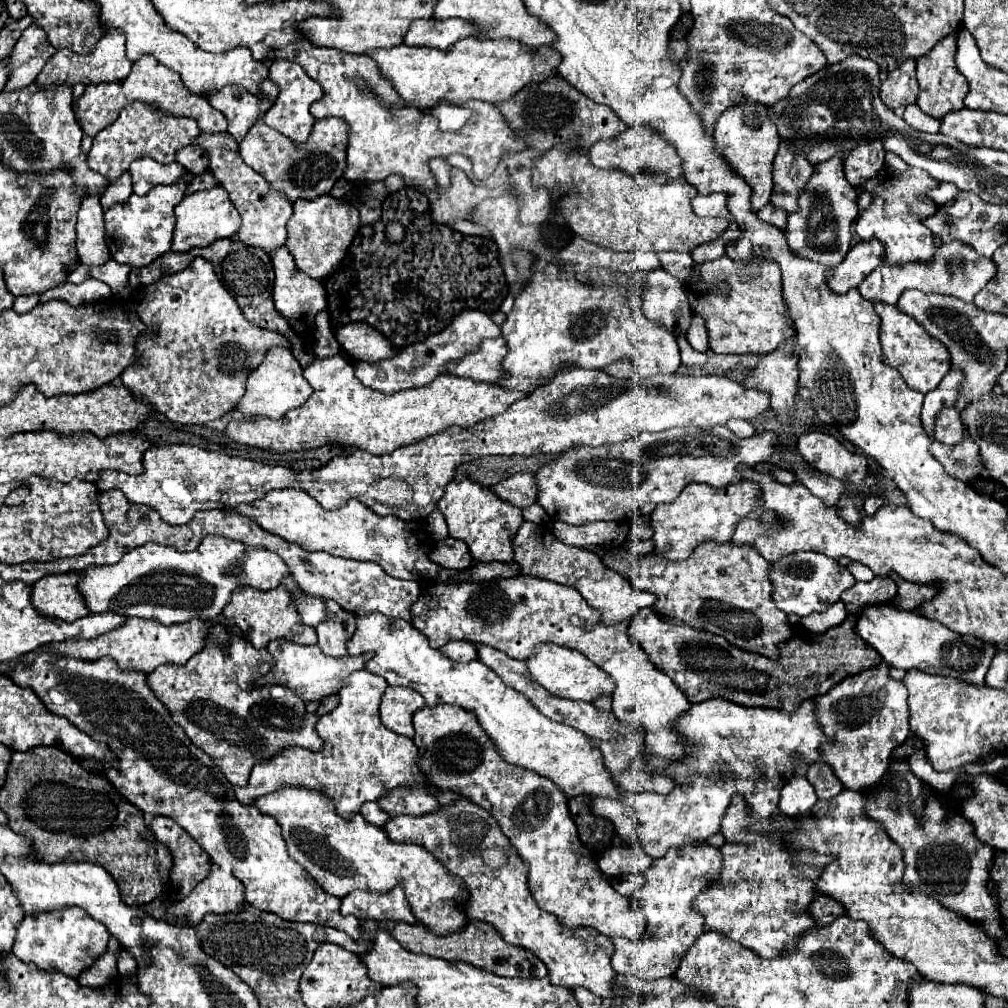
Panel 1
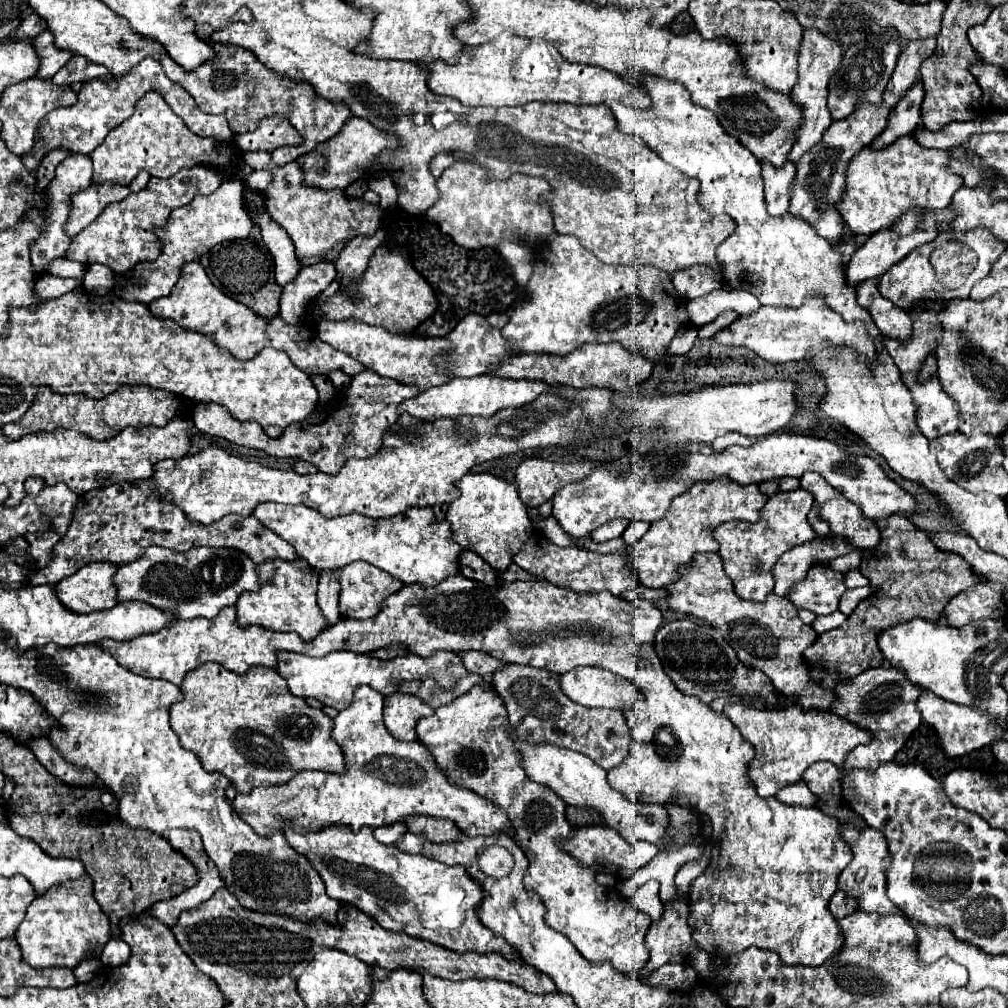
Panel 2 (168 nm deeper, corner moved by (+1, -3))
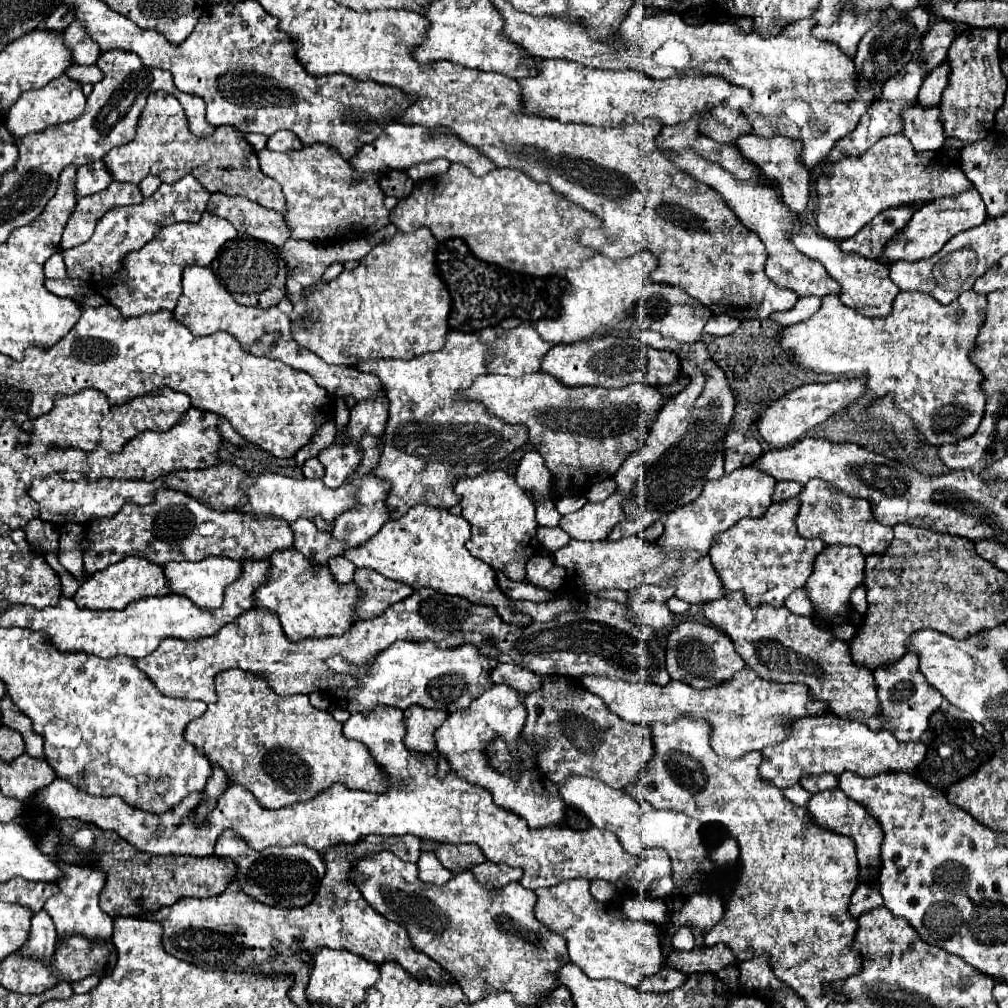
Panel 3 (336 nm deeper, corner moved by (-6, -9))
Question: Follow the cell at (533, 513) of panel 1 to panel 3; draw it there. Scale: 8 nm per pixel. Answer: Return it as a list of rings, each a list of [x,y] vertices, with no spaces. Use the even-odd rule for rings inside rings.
[[[572,496],[556,500],[555,506],[558,512],[564,516],[581,509],[587,502],[588,499],[584,496]]]

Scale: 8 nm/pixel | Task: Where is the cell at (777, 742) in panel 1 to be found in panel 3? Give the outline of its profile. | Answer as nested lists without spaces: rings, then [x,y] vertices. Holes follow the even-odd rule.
[[[835,714],[807,716],[807,720],[795,720],[791,724],[791,736],[783,744],[769,746],[763,750],[763,762],[759,772],[765,780],[771,780],[777,788],[797,784],[801,776],[811,774],[835,774],[841,776],[845,770],[859,776],[875,776],[881,772],[907,772],[917,774],[917,766],[925,758],[927,746],[921,742],[899,742],[891,732],[869,730],[867,724],[855,720],[843,720]]]

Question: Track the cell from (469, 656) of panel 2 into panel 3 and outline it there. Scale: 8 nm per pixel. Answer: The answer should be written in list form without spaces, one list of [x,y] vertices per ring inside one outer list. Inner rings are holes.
[[[497,664],[497,668],[491,672],[491,678],[495,684],[507,684],[523,694],[535,692],[541,688],[543,678],[519,664]]]

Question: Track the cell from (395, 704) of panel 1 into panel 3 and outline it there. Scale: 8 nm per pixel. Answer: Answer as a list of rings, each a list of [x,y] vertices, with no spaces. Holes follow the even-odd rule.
[[[409,706],[405,710],[405,746],[417,752],[433,752],[435,750],[435,730],[445,722],[447,712],[429,710],[423,706]]]

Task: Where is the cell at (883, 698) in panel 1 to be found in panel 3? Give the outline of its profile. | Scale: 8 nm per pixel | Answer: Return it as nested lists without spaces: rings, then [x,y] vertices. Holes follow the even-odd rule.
[[[907,652],[903,658],[881,664],[873,670],[877,682],[877,696],[881,702],[881,710],[885,716],[885,728],[891,728],[893,736],[901,742],[919,742],[923,732],[929,726],[929,716],[939,710],[943,696],[925,680],[919,670],[919,656],[915,652]]]

